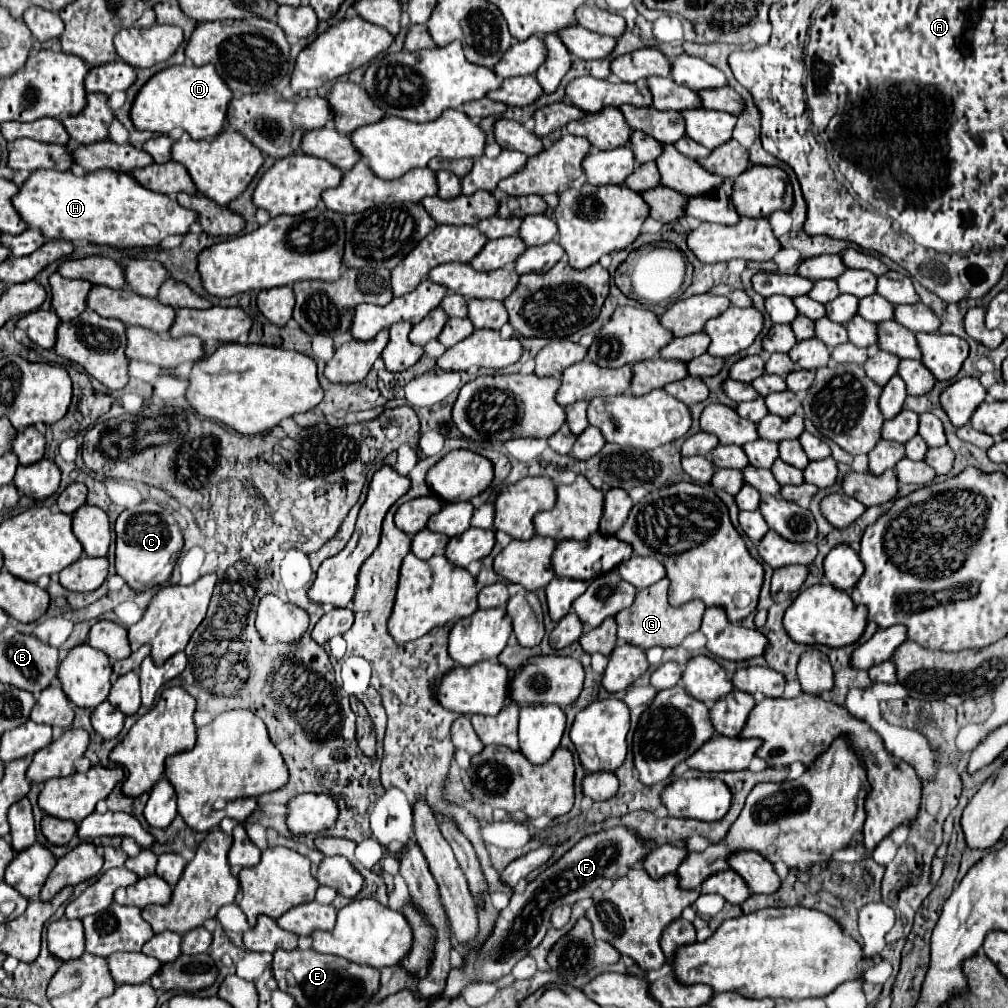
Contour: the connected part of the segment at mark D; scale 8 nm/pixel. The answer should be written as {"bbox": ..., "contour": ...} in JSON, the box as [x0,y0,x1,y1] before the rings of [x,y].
{"bbox":[129,63,233,141],"contour":[[[183,63],[155,73],[139,89],[129,115],[137,129],[147,129],[163,135],[167,135],[173,129],[183,129],[197,141],[211,139],[221,133],[227,113],[227,103],[231,101],[231,97],[233,93],[225,85],[225,81],[217,75],[211,63],[203,67]]]}

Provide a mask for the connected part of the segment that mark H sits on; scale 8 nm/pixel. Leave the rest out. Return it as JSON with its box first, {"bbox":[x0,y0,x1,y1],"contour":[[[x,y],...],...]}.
{"bbox":[13,169,197,249],"contour":[[[97,169],[95,173],[77,175],[73,171],[33,171],[19,193],[13,197],[13,207],[29,227],[41,229],[47,239],[67,239],[67,241],[89,241],[99,245],[113,245],[117,249],[129,247],[157,247],[167,235],[183,235],[189,225],[195,223],[197,213],[185,209],[175,197],[155,193],[139,185],[129,173],[115,173],[113,169]]]}

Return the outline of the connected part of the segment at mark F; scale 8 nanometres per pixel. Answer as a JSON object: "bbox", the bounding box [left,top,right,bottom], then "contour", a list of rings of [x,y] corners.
{"bbox":[441,827,647,997],"contour":[[[613,827],[581,839],[559,861],[539,873],[537,879],[531,881],[523,893],[513,893],[509,905],[501,911],[495,923],[493,935],[485,941],[485,945],[481,949],[469,951],[463,965],[451,969],[445,993],[441,997],[455,997],[471,981],[495,981],[511,973],[513,965],[533,947],[537,947],[545,937],[553,909],[561,905],[573,905],[585,897],[591,897],[593,891],[599,889],[605,879],[615,877],[621,867],[631,867],[637,859],[643,859],[645,855],[647,847],[643,847],[641,839],[625,827]]]}

